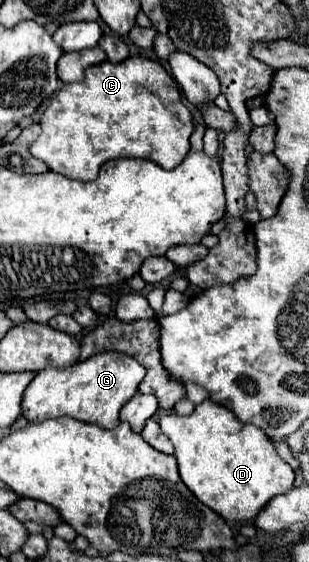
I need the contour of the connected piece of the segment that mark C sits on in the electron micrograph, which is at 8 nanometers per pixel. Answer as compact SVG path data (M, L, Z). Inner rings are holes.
M129 57L119 65L105 61L89 67L83 81L65 83L49 97L39 123L43 131L31 143L31 155L45 161L51 171L79 181L95 179L105 161L119 157L141 157L155 161L163 169L173 169L189 153L189 137L193 133L191 113L181 101L177 83L157 61L145 57Z

